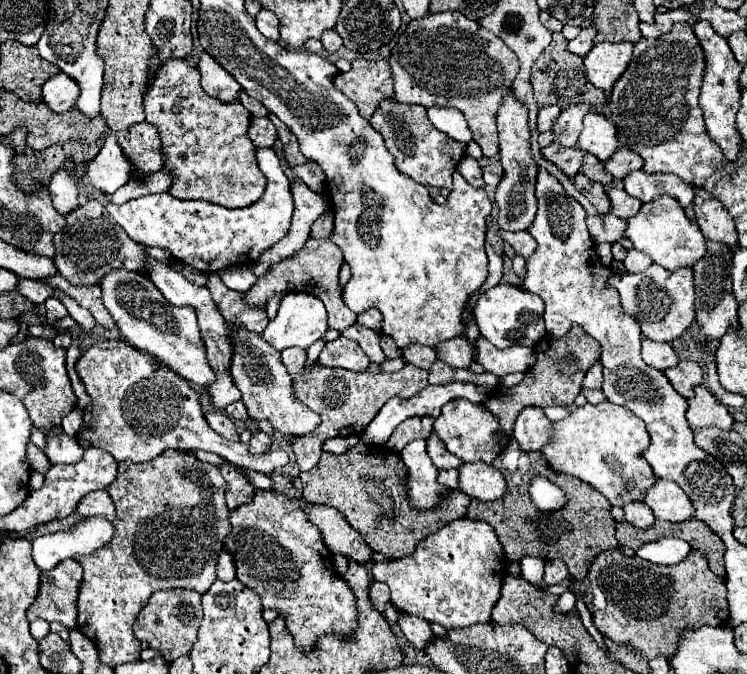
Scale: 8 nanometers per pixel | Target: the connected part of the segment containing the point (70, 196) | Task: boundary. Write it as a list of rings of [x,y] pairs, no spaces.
[[[59,169],[53,173],[51,181],[49,181],[49,195],[53,199],[53,205],[59,209],[61,215],[67,215],[69,211],[73,211],[77,207],[77,183],[73,181],[73,177],[69,175],[67,169]]]

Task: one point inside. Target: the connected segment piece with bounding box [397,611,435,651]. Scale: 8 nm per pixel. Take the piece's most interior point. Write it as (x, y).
(417, 630)

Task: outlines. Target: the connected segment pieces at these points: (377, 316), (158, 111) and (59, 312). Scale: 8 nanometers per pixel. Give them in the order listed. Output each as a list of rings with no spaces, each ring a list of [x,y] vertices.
[[[371,308],[364,311],[357,317],[357,322],[367,328],[373,329],[377,332],[382,329],[383,315],[379,309]]]
[[[169,59],[163,67],[157,69],[157,75],[145,93],[145,121],[155,125],[159,131],[161,151],[165,155],[165,167],[171,171],[169,193],[177,199],[203,199],[223,207],[249,207],[265,191],[265,177],[257,167],[255,145],[247,135],[251,125],[251,113],[241,105],[241,101],[223,103],[215,97],[209,97],[199,83],[199,69],[193,67],[187,59]]]
[[[49,297],[47,303],[45,303],[45,307],[47,307],[47,321],[49,321],[49,323],[57,323],[57,321],[61,321],[63,317],[69,315],[67,309],[65,309],[65,305],[63,305],[59,299]]]

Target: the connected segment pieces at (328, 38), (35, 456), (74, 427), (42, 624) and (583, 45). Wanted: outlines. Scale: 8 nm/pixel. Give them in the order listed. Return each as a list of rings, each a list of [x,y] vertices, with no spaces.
[[[327,29],[327,31],[323,31],[323,35],[321,35],[321,43],[325,45],[325,51],[335,53],[335,51],[343,45],[343,39],[339,37],[339,33],[337,33],[335,29]]]
[[[35,445],[27,447],[27,457],[31,459],[31,469],[33,471],[39,471],[41,475],[47,475],[47,471],[51,469],[51,461],[47,459],[47,455],[41,449],[37,449]]]
[[[75,407],[69,415],[63,417],[61,427],[63,427],[63,431],[65,431],[67,435],[75,437],[77,431],[79,431],[79,427],[81,427],[81,421],[83,421],[83,409],[81,409],[81,407]]]
[[[31,621],[31,635],[37,639],[37,641],[41,641],[41,639],[45,639],[47,635],[49,635],[49,623],[47,621]]]
[[[593,25],[585,27],[573,41],[567,43],[567,49],[571,49],[571,53],[577,53],[577,55],[587,55],[593,47],[595,35],[597,35],[597,29]]]

